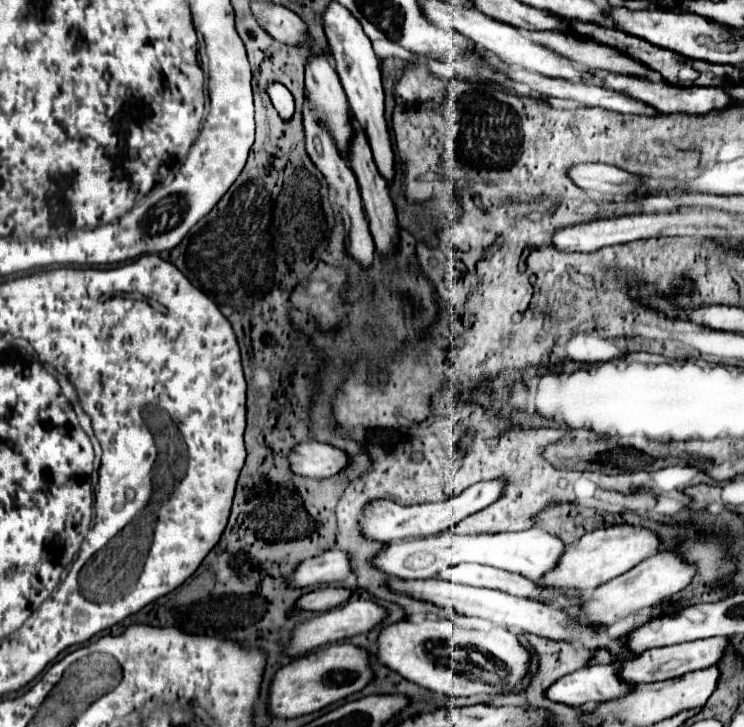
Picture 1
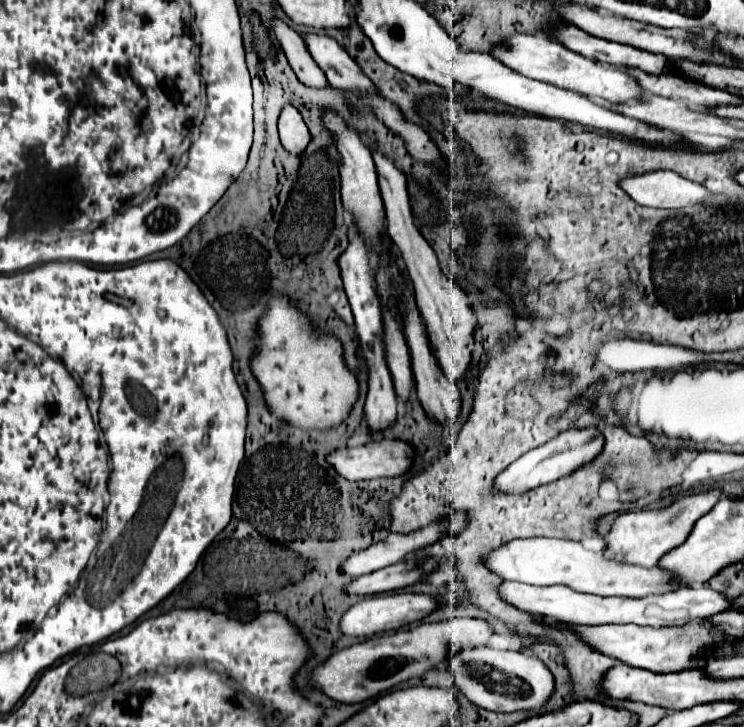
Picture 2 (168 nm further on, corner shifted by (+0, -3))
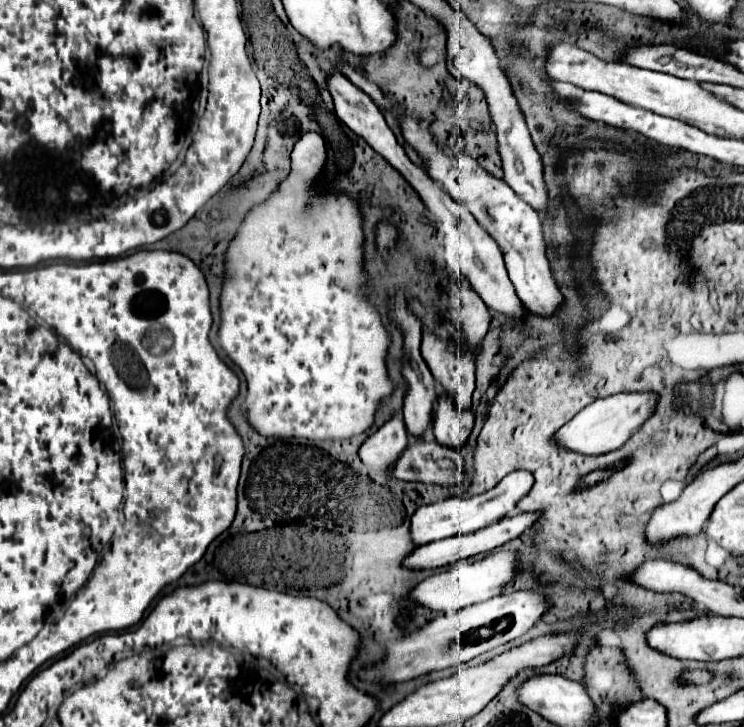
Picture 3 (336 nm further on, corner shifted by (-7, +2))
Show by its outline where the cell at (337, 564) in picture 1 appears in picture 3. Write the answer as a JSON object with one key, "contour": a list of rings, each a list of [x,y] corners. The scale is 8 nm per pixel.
{"contour":[[[517,471],[507,475],[497,487],[483,495],[473,495],[473,497],[451,497],[445,501],[437,501],[431,505],[421,505],[415,515],[411,517],[411,541],[419,547],[437,539],[447,539],[455,535],[467,535],[473,531],[479,531],[505,515],[515,511],[517,501],[529,493],[533,487],[533,475],[529,471]]]}

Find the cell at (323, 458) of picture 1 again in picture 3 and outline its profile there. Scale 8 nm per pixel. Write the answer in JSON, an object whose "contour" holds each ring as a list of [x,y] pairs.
{"contour":[[[419,437],[397,457],[389,473],[403,481],[457,485],[463,475],[463,465],[465,461],[455,449]]]}

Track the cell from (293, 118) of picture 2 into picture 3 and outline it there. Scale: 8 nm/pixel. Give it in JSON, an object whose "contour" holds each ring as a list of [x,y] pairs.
{"contour":[[[315,131],[303,133],[303,137],[295,143],[291,153],[291,175],[287,181],[279,185],[279,189],[259,207],[253,207],[245,217],[243,225],[237,231],[237,237],[231,241],[227,251],[227,273],[229,279],[225,281],[223,295],[221,295],[221,327],[219,327],[219,343],[227,351],[227,355],[243,369],[249,385],[247,397],[247,419],[249,423],[263,435],[279,435],[279,437],[299,437],[299,439],[349,439],[373,425],[375,409],[379,401],[393,391],[393,385],[387,377],[385,355],[389,347],[389,335],[381,325],[381,319],[371,303],[359,291],[359,285],[365,281],[361,269],[361,245],[363,245],[363,231],[361,219],[357,211],[357,203],[347,195],[331,195],[323,193],[321,187],[313,189],[315,179],[321,175],[325,163],[325,141]]]}

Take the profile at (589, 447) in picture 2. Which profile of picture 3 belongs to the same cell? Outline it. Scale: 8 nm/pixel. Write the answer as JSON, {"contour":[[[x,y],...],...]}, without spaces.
{"contour":[[[617,393],[605,399],[597,399],[587,405],[581,413],[577,413],[567,425],[563,425],[553,437],[551,443],[559,445],[559,449],[567,449],[579,455],[605,455],[619,449],[633,431],[643,425],[649,415],[655,411],[657,393]]]}

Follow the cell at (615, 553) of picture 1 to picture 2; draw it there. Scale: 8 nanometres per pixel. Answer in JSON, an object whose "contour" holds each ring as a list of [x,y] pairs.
{"contour":[[[708,490],[708,492],[702,492],[702,494],[678,498],[662,510],[624,512],[624,514],[618,516],[610,534],[604,536],[606,550],[612,552],[612,554],[624,554],[630,564],[638,564],[638,566],[644,566],[644,568],[658,566],[658,562],[664,554],[668,554],[670,550],[674,550],[674,548],[678,548],[680,544],[686,542],[696,520],[702,518],[706,512],[710,512],[714,508],[714,504],[720,500],[720,496],[722,496],[722,490]]]}

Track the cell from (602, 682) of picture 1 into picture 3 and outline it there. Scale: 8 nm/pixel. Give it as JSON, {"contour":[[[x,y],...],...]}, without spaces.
{"contour":[[[695,667],[695,669],[685,669],[685,671],[681,671],[681,675],[679,675],[679,683],[681,685],[707,685],[709,681],[713,681],[715,679],[715,673],[709,669],[709,667],[703,667],[703,669],[699,669],[699,667]]]}

